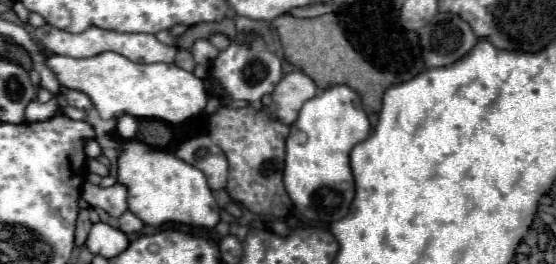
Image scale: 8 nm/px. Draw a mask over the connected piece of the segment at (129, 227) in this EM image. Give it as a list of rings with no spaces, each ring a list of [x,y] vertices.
[[[126,211],[126,213],[118,219],[118,223],[122,223],[122,231],[124,231],[124,233],[140,233],[142,227],[144,227],[144,223],[142,223],[134,213],[130,213],[130,211]]]

